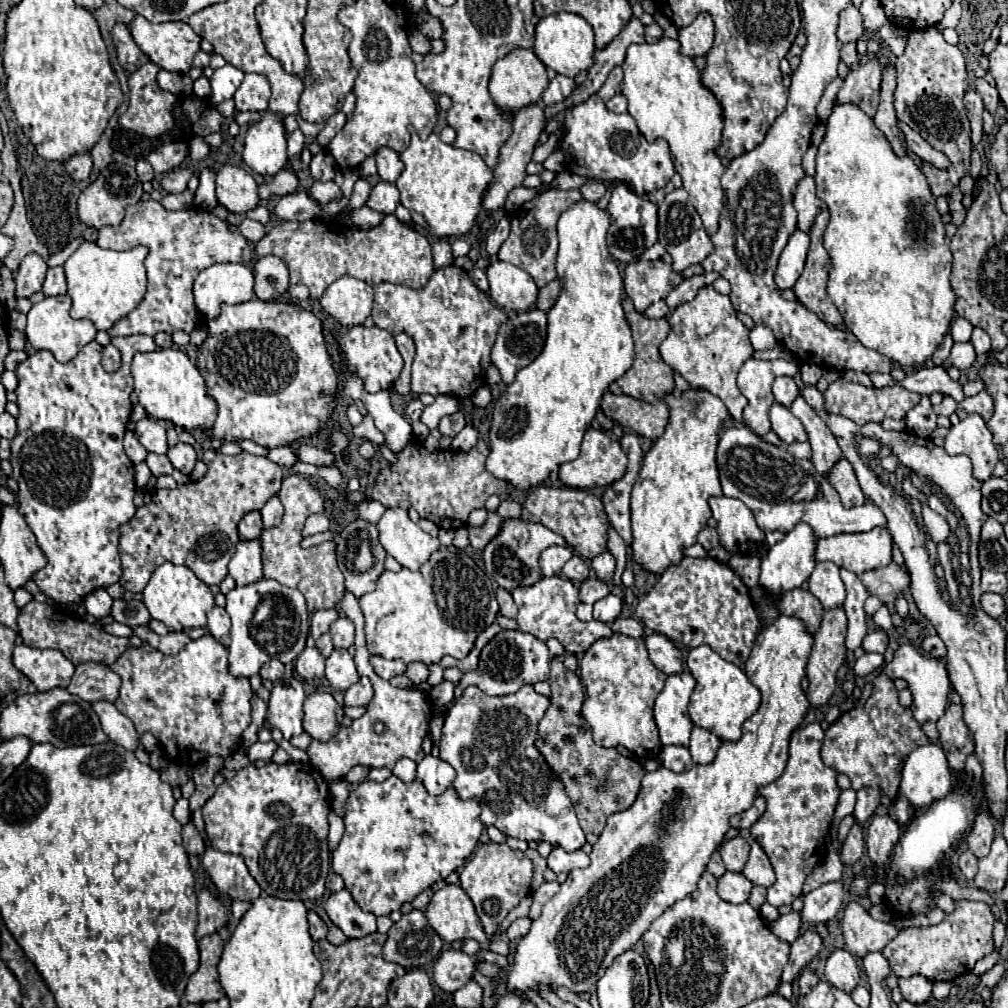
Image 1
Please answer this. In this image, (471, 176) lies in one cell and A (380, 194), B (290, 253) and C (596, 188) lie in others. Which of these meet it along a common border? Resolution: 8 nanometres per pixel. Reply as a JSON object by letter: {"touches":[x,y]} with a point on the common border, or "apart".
{"A":{"touches":[399,192]},"B":{"touches":[422,230]},"C":"apart"}

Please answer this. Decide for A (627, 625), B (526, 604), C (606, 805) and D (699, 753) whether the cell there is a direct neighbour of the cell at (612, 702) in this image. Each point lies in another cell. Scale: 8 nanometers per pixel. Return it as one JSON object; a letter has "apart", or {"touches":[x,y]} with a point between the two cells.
{"A":{"touches":[628,635]},"B":{"touches":[597,640]},"C":{"touches":[585,719]},"D":"apart"}

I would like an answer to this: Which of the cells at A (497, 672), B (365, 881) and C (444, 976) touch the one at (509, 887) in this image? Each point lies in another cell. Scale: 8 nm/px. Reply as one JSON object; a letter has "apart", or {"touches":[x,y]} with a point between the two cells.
{"A":"apart","B":{"touches":[469,857]},"C":"apart"}

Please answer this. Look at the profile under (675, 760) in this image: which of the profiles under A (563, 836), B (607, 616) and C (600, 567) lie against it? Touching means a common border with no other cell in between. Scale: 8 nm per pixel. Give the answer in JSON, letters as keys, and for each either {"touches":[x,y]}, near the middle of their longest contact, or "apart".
{"A":"apart","B":"apart","C":"apart"}

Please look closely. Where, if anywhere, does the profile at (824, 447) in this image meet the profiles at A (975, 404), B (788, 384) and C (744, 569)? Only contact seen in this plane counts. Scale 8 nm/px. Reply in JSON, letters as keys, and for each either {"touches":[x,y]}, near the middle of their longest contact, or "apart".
{"A":"apart","B":{"touches":[794,400]},"C":"apart"}

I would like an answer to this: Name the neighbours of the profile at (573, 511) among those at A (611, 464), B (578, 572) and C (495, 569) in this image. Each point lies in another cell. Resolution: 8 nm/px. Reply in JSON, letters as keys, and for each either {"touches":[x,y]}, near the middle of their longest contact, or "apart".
{"A":{"touches":[576,488]},"B":{"touches":[583,557]},"C":{"touches":[547,528]}}

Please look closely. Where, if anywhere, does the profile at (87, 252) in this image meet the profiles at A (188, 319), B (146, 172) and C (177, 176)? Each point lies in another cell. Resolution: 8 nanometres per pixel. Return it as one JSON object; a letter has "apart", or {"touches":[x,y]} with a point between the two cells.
{"A":{"touches":[146,274]},"B":"apart","C":"apart"}

